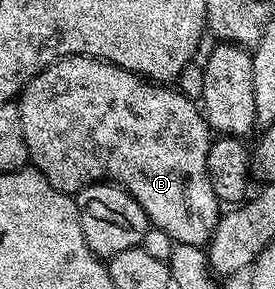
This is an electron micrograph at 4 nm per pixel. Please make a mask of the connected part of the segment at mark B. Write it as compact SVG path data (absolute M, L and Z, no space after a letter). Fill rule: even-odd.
M66 55L61 57L57 63L51 63L42 73L34 76L20 92L18 102L22 117L22 133L28 146L31 166L44 175L46 181L50 181L50 185L54 185L54 189L75 193L81 191L89 183L111 181L123 187L125 191L130 193L130 197L134 197L134 201L138 201L138 205L142 205L149 224L162 229L162 233L166 233L172 238L173 244L186 243L195 247L204 247L212 240L212 234L222 214L222 204L210 185L210 177L206 169L210 128L201 108L195 102L192 104L182 92L172 90L176 89L168 85L157 85L147 78L135 75L132 71L109 63L107 59L95 59L89 55Z

